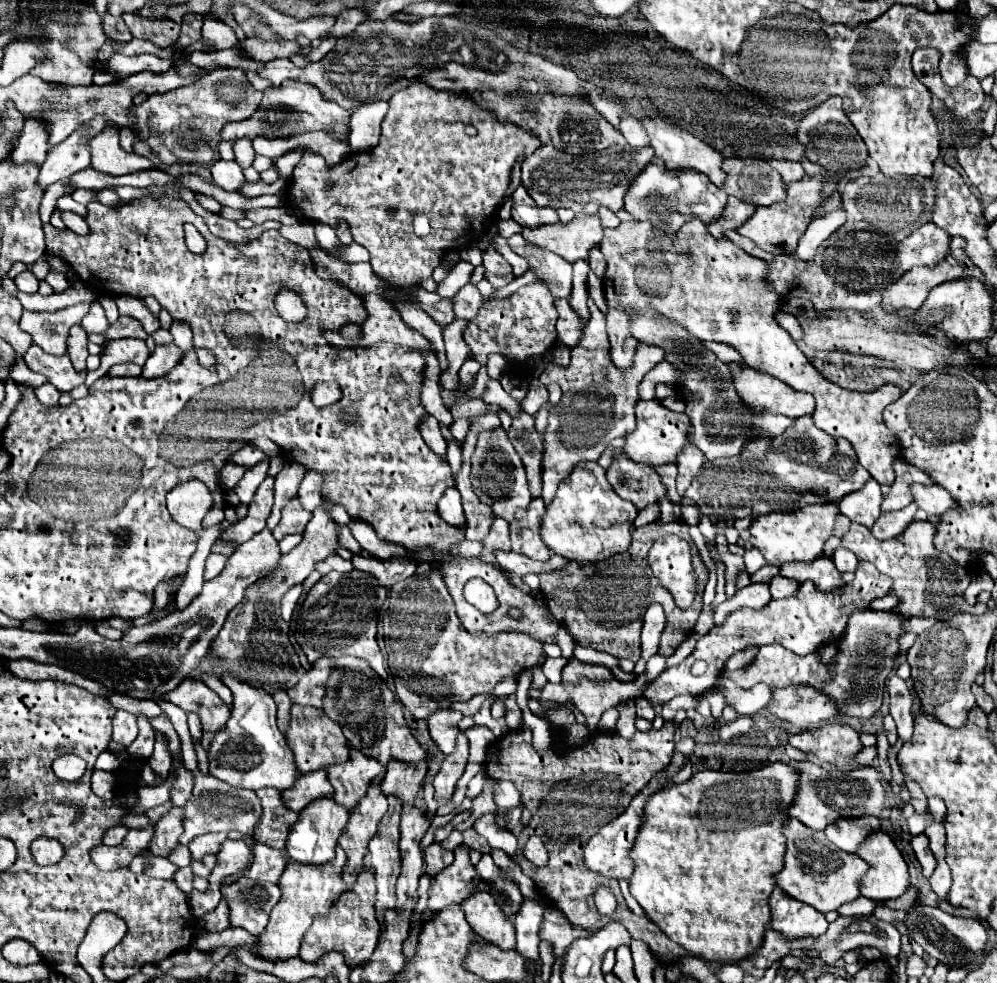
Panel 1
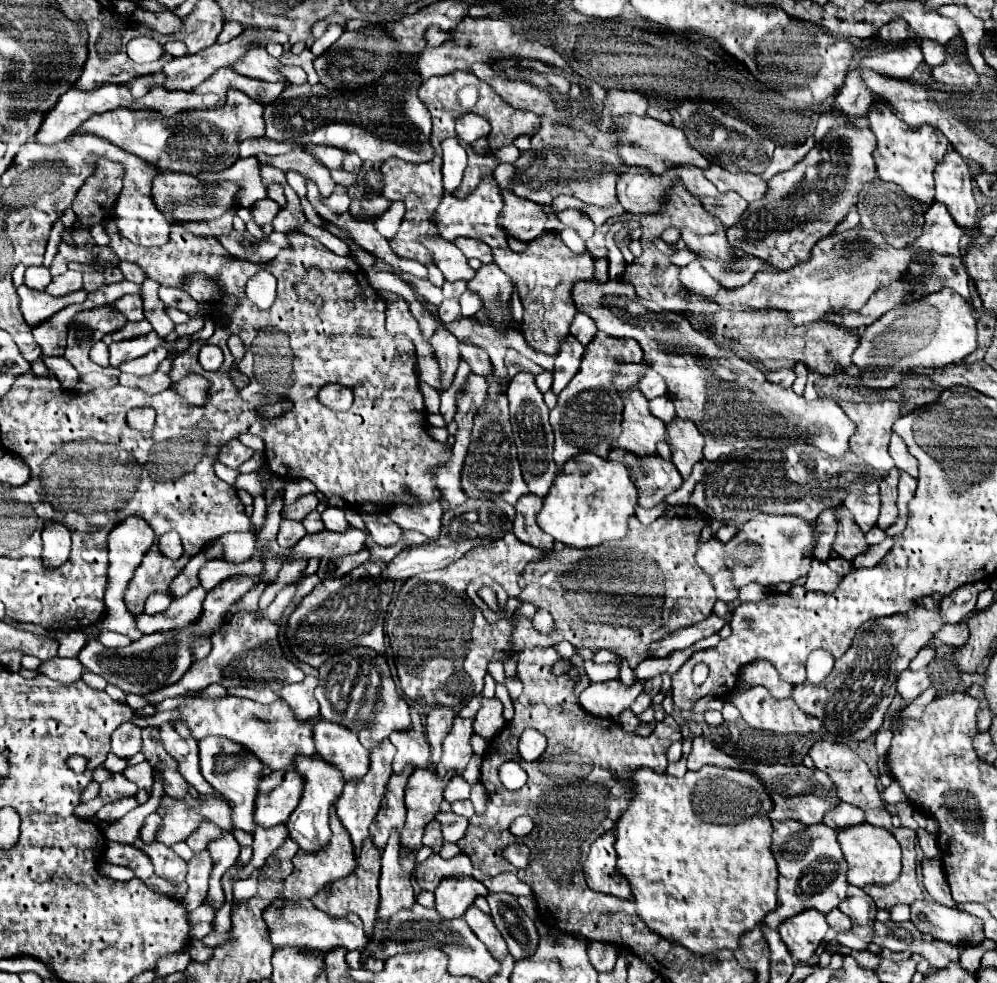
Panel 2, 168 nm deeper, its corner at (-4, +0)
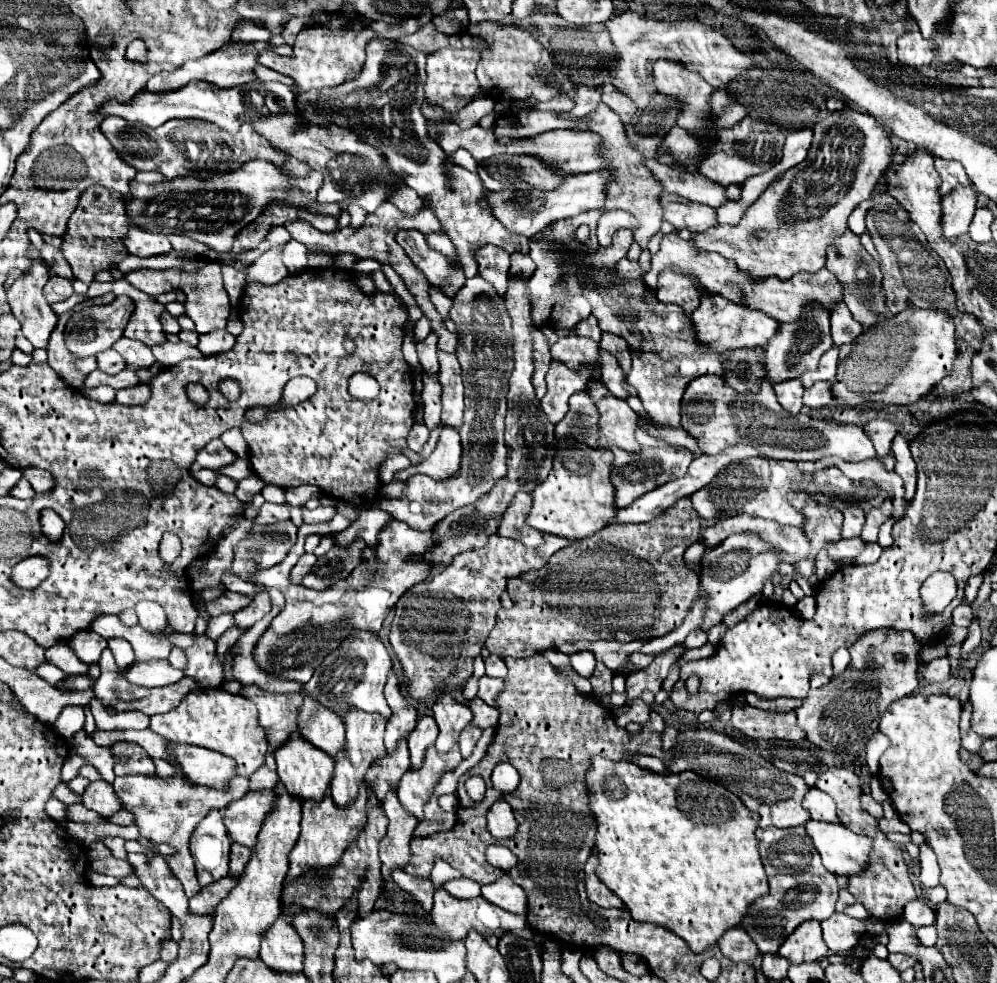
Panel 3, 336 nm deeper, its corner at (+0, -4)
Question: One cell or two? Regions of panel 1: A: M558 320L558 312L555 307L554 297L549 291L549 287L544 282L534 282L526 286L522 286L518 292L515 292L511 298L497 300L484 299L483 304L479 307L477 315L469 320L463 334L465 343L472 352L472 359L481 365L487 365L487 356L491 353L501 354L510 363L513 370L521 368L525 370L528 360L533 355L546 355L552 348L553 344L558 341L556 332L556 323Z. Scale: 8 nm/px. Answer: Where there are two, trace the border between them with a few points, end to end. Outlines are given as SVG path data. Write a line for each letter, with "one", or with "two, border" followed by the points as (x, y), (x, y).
A: one

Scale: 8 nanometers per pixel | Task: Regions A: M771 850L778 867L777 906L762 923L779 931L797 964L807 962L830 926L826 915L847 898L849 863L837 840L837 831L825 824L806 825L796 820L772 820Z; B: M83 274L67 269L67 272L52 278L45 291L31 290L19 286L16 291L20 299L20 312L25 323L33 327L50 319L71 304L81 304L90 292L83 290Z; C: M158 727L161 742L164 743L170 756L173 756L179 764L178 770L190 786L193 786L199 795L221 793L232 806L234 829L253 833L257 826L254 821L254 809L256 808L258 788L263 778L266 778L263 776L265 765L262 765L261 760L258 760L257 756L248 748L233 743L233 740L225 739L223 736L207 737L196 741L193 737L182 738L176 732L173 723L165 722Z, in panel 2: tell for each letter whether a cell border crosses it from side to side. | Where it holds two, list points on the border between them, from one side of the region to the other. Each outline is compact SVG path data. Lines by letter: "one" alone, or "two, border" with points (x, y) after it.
A: two, border (826, 914), (811, 907), (790, 915), (776, 928), (777, 930)
B: two, border (81, 289), (58, 296), (44, 291)
C: two, border (198, 741), (200, 774), (215, 791)

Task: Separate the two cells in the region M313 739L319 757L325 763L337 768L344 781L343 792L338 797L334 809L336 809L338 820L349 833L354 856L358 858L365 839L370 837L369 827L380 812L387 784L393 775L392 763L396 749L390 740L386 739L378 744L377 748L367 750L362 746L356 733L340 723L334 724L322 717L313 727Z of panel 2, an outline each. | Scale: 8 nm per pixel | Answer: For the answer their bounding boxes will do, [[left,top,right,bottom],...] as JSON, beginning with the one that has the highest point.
[[313,717,370,783],[334,739,396,858]]

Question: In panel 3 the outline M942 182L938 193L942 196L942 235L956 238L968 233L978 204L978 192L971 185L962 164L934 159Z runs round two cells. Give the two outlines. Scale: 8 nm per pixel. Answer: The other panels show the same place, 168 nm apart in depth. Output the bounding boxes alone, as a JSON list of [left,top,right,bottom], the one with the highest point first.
[[934,158,971,196],[942,184,978,238]]

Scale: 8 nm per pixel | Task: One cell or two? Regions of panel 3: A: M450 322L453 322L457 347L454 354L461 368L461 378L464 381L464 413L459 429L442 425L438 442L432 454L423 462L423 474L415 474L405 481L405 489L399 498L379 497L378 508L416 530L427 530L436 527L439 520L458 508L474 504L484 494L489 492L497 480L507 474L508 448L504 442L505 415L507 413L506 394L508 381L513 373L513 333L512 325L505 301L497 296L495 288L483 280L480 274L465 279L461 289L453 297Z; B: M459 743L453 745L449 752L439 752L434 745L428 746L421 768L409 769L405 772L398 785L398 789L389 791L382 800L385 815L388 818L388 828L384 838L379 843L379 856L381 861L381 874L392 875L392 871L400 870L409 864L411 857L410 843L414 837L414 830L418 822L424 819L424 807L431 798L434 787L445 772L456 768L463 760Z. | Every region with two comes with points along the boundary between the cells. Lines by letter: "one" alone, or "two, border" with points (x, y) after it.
A: two, border (458, 429), (462, 451), (460, 468), (456, 474), (440, 481), (423, 474)
B: two, border (396, 790), (397, 799), (400, 803), (420, 820)

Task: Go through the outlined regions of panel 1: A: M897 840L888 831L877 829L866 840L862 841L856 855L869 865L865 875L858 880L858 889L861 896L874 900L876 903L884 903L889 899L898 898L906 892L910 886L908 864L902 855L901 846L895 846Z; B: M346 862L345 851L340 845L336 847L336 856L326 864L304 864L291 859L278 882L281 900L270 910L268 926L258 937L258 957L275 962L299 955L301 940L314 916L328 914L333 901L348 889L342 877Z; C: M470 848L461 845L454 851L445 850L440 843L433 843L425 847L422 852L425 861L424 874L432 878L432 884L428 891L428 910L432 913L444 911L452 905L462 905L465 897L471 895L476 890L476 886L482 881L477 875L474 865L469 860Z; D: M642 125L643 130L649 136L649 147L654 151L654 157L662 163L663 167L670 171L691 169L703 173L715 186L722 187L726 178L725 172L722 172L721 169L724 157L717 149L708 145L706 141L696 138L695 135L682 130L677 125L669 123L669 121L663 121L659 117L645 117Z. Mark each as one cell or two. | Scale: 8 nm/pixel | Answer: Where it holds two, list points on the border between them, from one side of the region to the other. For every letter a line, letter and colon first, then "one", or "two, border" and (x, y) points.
A: one
B: one
C: two, border (454, 851), (453, 860), (432, 879)
D: one

